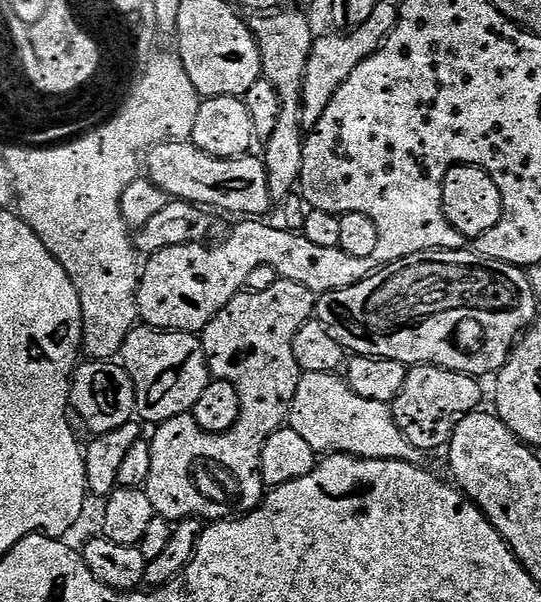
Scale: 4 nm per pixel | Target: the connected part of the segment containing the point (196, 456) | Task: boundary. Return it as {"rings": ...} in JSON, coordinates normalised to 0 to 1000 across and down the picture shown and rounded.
{"rings":[[[518,463],[497,483],[440,487],[373,548],[372,565],[392,628],[421,633],[442,651],[442,701],[420,719],[383,719],[351,684],[299,701],[277,728],[283,769],[275,776],[270,816],[288,854],[311,862],[366,859],[377,867],[410,865],[462,852],[484,839],[486,739],[532,698],[538,671],[553,641],[556,615],[542,590],[542,563],[558,540],[577,532],[586,490],[556,470]]]}

